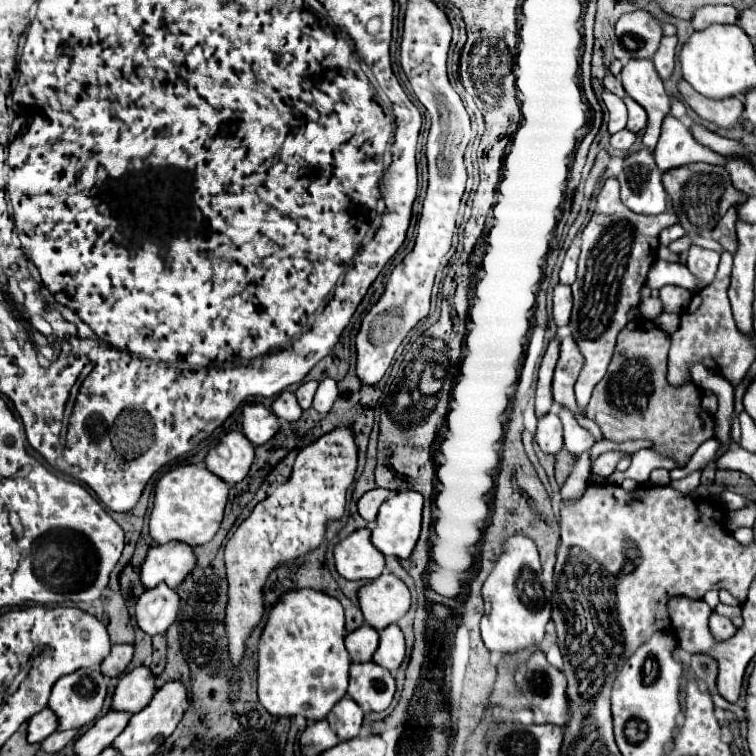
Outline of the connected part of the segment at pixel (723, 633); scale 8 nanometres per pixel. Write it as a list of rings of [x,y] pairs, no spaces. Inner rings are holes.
[[[712,613],[710,615],[710,631],[712,631],[714,639],[724,641],[724,639],[730,639],[738,629],[734,627],[734,623],[728,617],[718,615],[718,613]]]

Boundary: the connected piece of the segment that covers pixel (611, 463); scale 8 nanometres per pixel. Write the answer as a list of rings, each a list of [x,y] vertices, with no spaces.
[[[618,451],[603,453],[593,462],[591,471],[599,477],[607,479],[615,471],[619,460],[626,456],[631,455]]]

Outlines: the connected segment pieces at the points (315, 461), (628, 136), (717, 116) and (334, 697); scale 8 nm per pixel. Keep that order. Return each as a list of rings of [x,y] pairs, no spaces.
[[[338,427],[304,447],[294,463],[290,481],[278,487],[268,499],[258,503],[252,515],[240,523],[236,533],[224,547],[226,573],[228,573],[228,607],[226,607],[226,633],[230,639],[230,657],[238,665],[242,659],[244,643],[252,629],[260,623],[264,613],[262,587],[264,579],[280,563],[306,555],[324,541],[326,525],[344,515],[346,489],[354,481],[358,451],[354,435],[348,427]]]
[[[622,129],[622,131],[618,131],[618,133],[614,133],[612,137],[610,137],[610,145],[614,147],[614,149],[622,149],[622,151],[628,151],[630,149],[630,145],[636,141],[636,135],[630,131],[626,131],[626,129]]]
[[[684,79],[678,81],[678,93],[682,95],[684,103],[694,109],[694,113],[706,121],[712,121],[720,127],[730,127],[740,121],[744,113],[744,105],[736,97],[726,99],[708,99],[700,93],[696,93]]]
[[[300,589],[282,595],[270,609],[258,645],[258,699],[272,715],[302,715],[310,721],[324,719],[328,711],[346,695],[350,655],[344,647],[344,609],[338,599],[316,591]]]

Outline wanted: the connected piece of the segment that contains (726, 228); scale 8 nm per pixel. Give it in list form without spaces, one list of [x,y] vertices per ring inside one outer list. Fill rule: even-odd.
[[[732,207],[716,225],[716,229],[712,231],[712,239],[716,239],[728,253],[736,253],[736,245],[732,245],[732,231],[734,231],[734,223],[736,223],[736,209]]]

